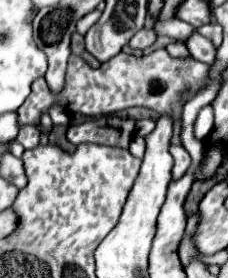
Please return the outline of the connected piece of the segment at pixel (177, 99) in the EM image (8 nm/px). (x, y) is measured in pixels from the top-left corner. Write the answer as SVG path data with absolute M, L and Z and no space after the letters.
M156 49L150 55L128 55L118 53L110 61L102 63L98 69L92 69L82 57L70 55L66 69L66 83L58 95L52 95L44 77L32 83L32 93L16 111L18 127L38 125L40 115L48 113L52 105L60 105L68 113L82 113L86 117L110 115L128 107L148 107L156 113L172 113L174 119L180 119L182 105L198 91L208 77L208 65L196 59L174 59L164 49Z

